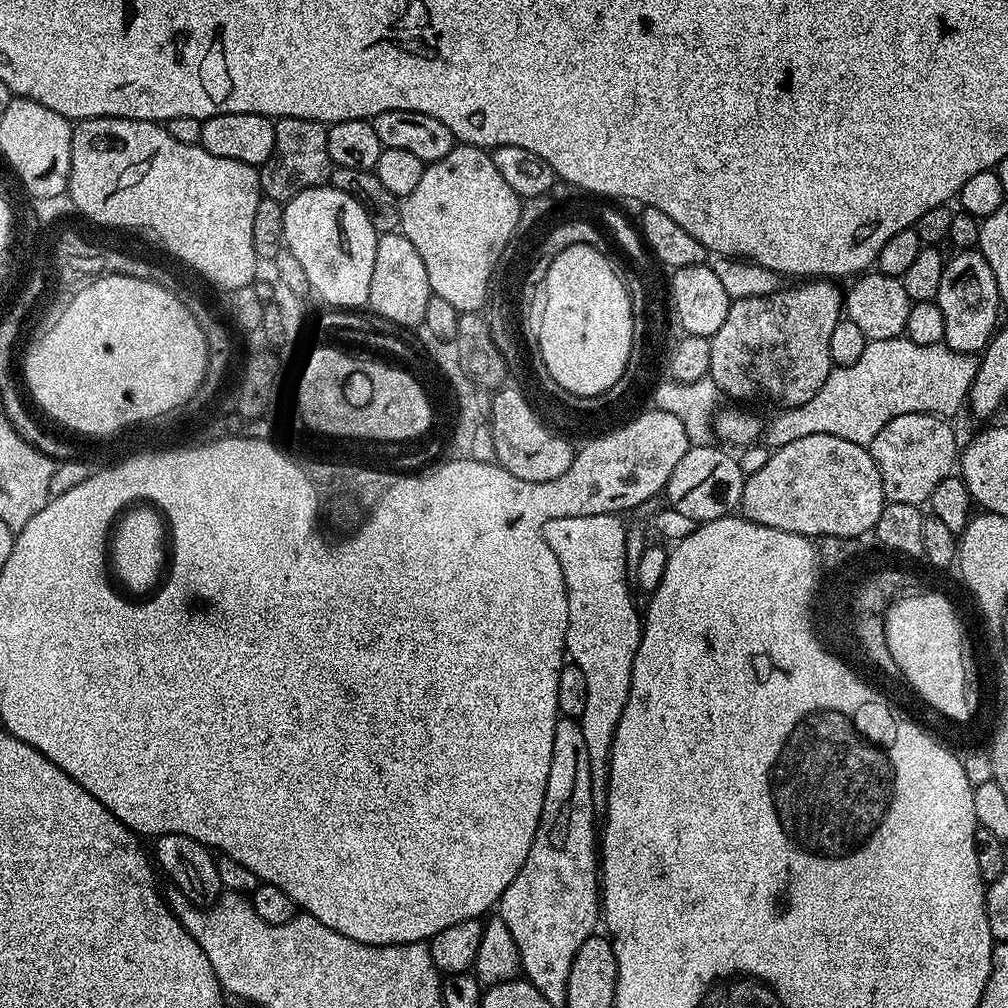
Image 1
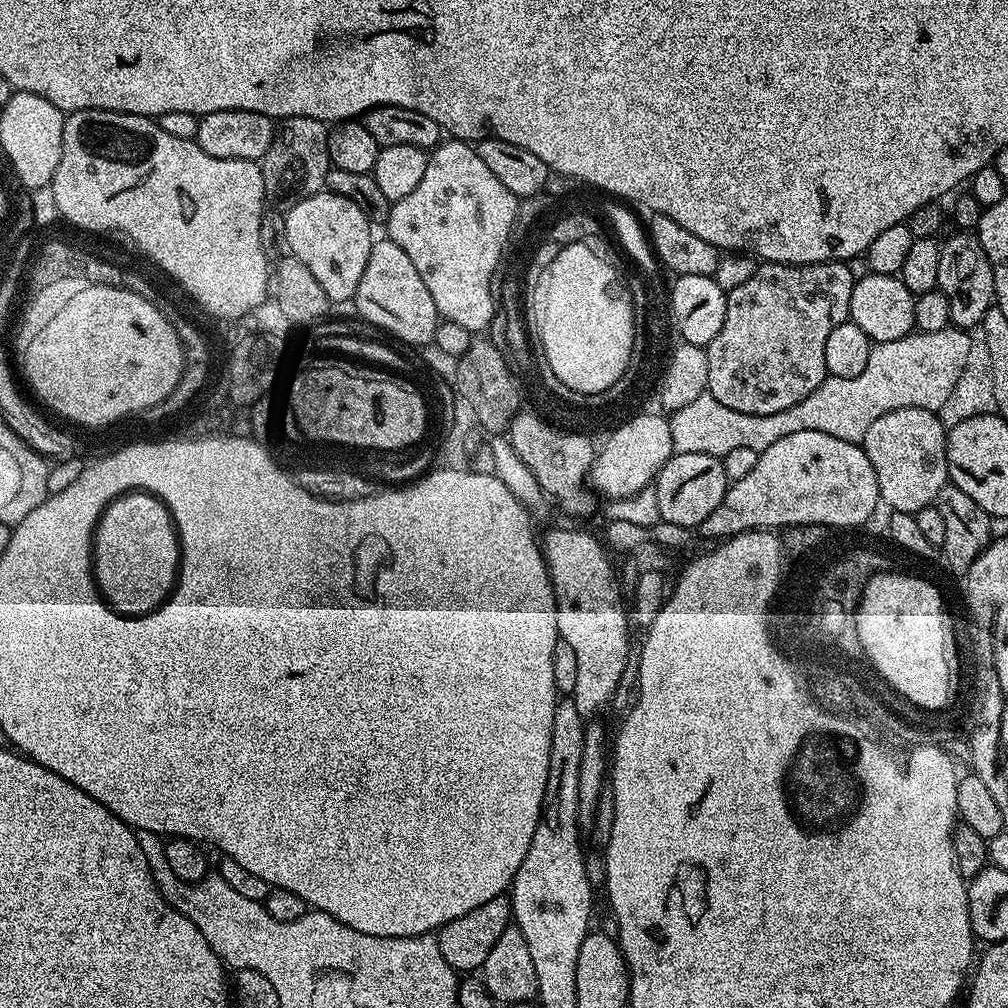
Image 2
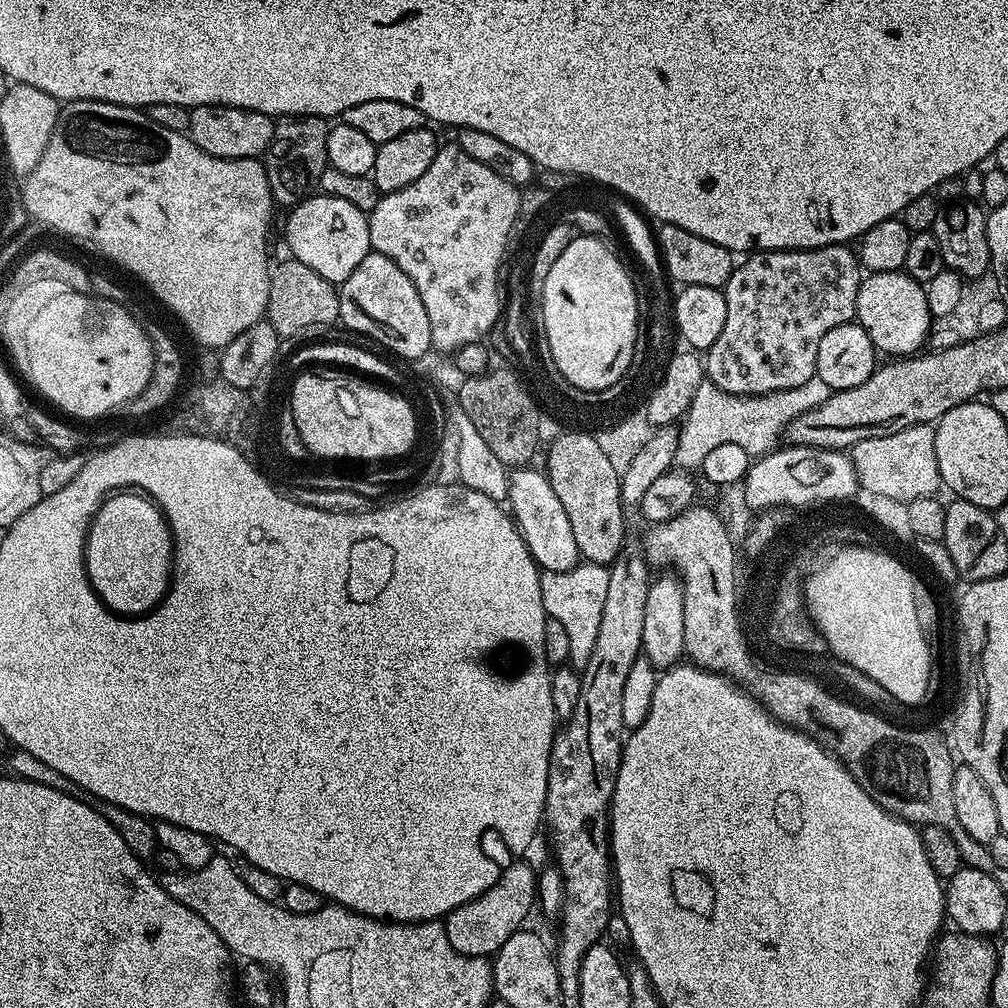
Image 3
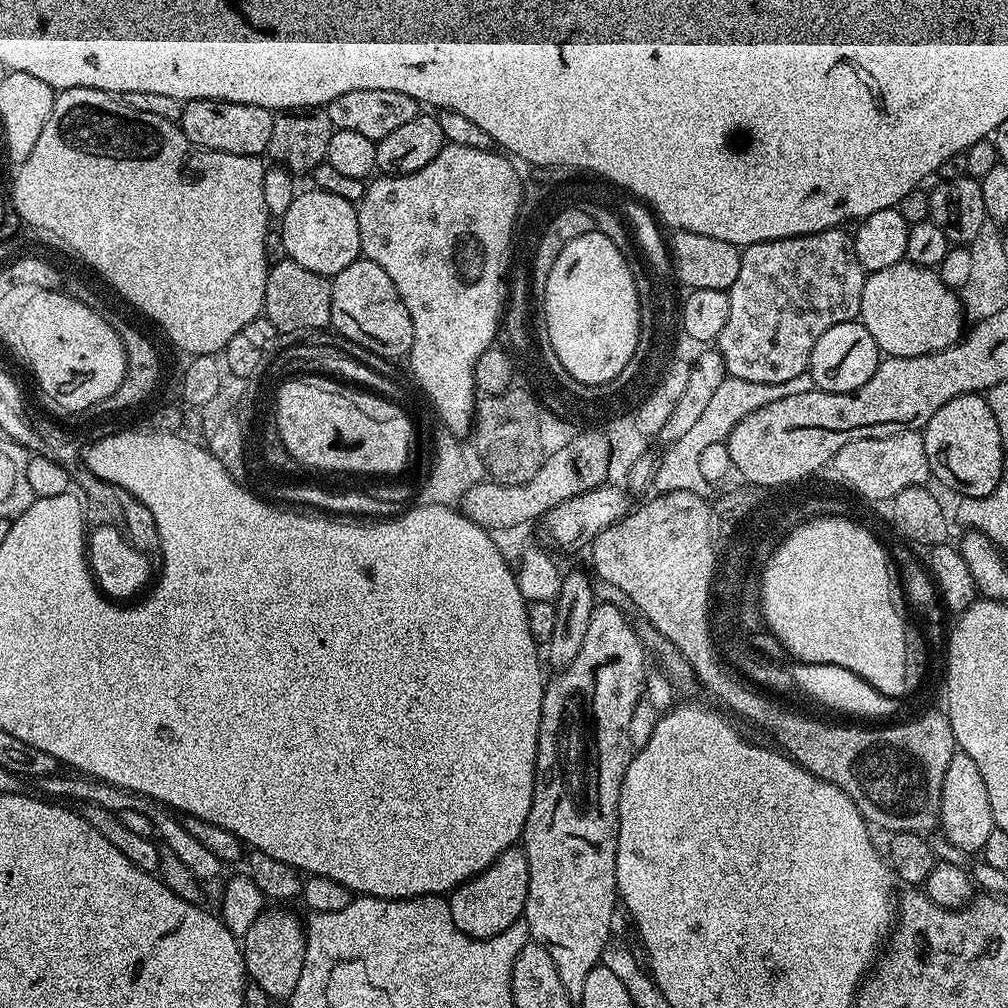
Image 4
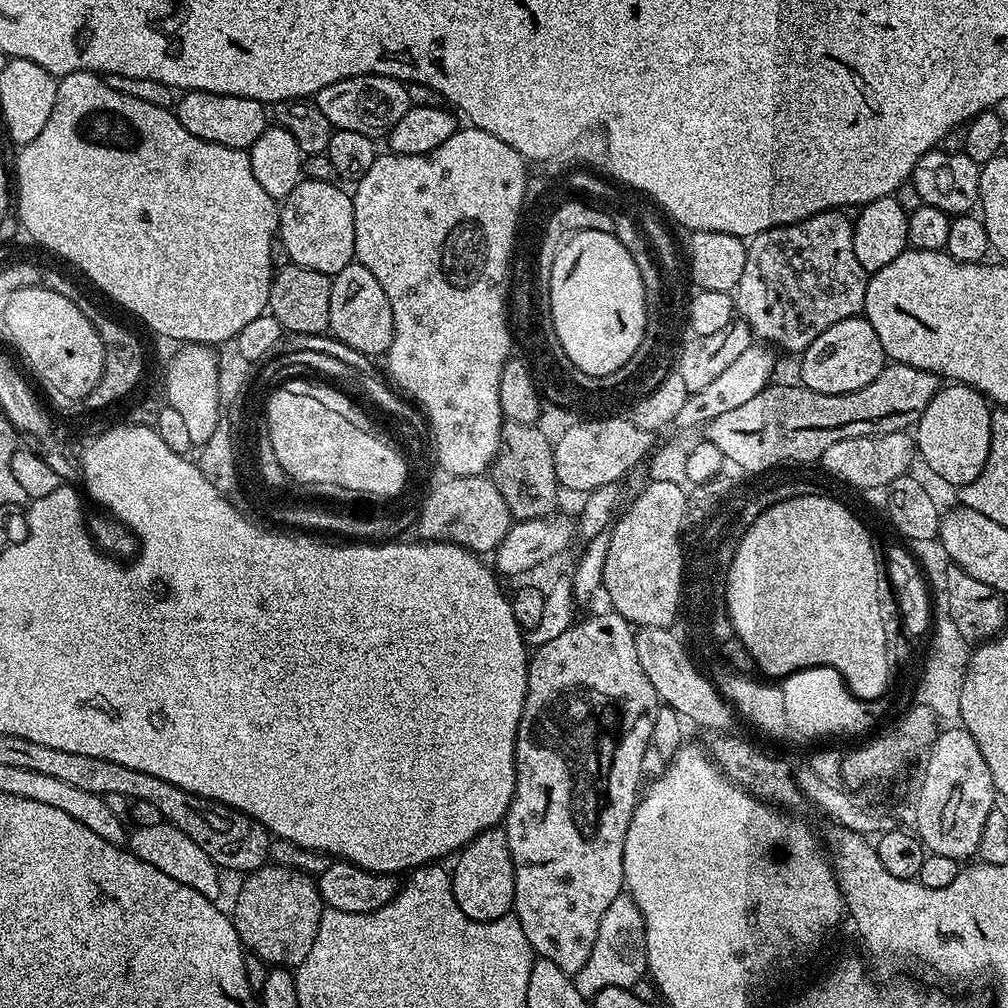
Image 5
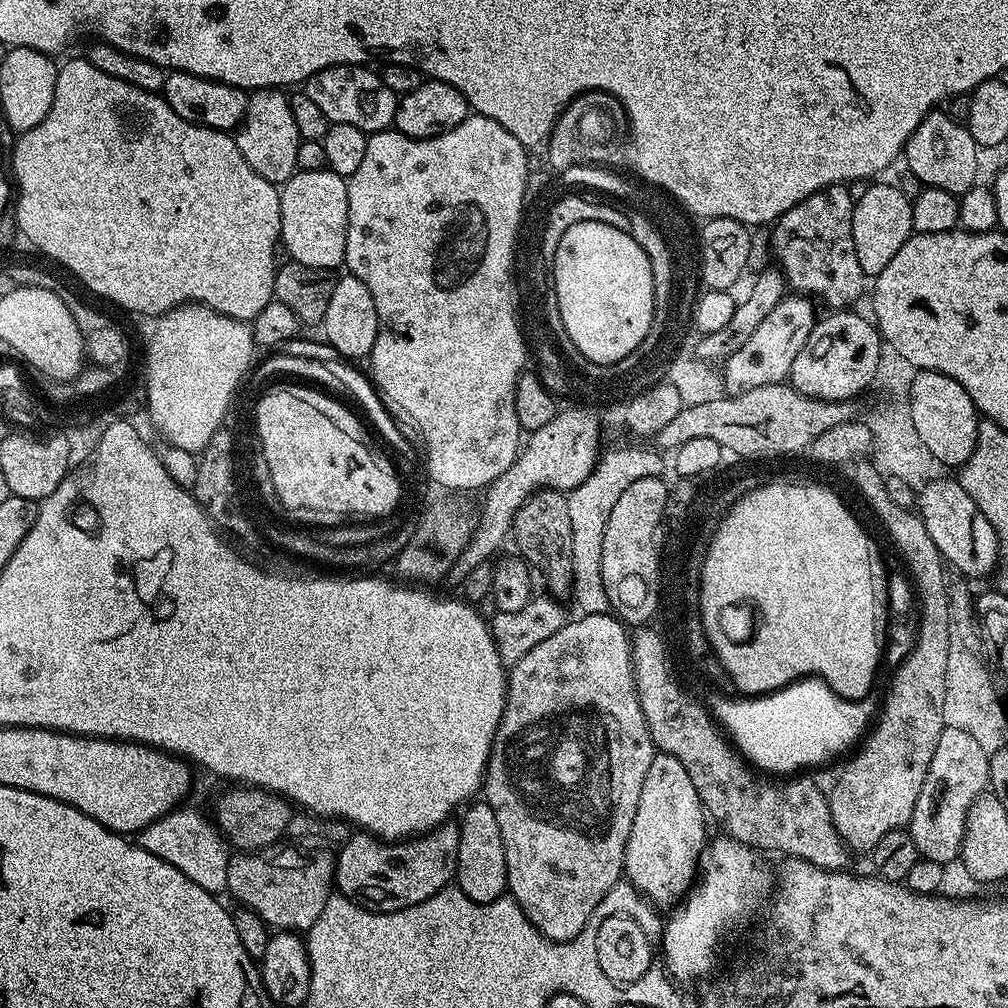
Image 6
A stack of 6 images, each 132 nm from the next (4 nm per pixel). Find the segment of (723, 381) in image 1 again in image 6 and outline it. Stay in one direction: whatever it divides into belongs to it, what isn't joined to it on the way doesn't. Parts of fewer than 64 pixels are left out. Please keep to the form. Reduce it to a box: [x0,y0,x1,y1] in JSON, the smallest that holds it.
[770,184,866,310]

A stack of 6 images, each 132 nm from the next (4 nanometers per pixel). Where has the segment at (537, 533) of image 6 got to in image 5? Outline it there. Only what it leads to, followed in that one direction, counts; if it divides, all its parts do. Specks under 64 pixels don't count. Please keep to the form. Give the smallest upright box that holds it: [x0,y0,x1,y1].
[490,421,557,521]

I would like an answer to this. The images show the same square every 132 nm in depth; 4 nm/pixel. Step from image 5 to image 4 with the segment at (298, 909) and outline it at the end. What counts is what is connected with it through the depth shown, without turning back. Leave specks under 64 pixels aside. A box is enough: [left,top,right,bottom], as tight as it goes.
[242,906,306,1002]

